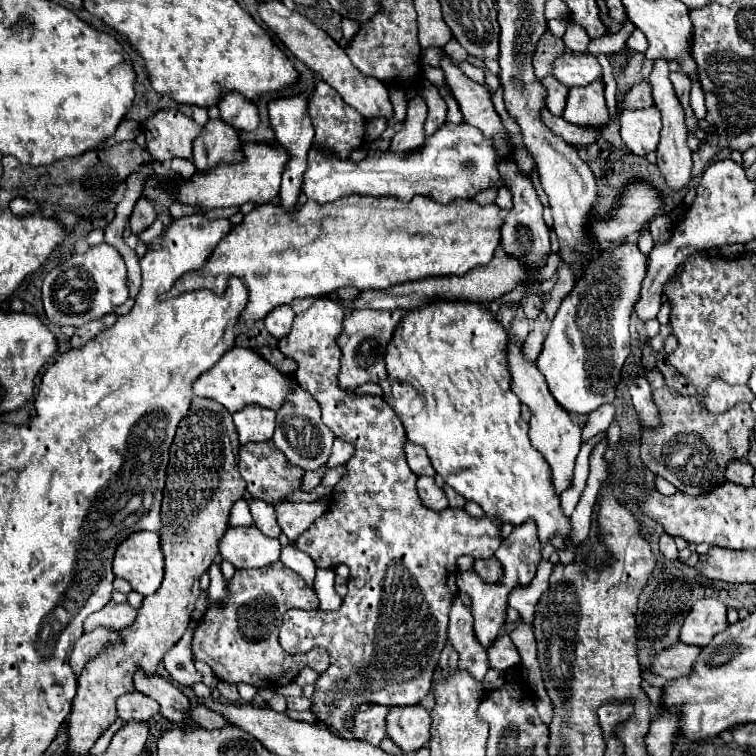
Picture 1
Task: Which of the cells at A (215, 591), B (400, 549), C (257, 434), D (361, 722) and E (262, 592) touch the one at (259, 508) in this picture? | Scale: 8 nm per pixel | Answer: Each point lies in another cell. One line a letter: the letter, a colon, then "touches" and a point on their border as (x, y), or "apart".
A: apart
B: apart
C: apart
D: apart
E: apart

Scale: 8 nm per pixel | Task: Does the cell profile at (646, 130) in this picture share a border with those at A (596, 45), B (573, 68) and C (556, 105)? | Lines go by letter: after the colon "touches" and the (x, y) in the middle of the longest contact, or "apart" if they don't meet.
A: apart
B: apart
C: apart

